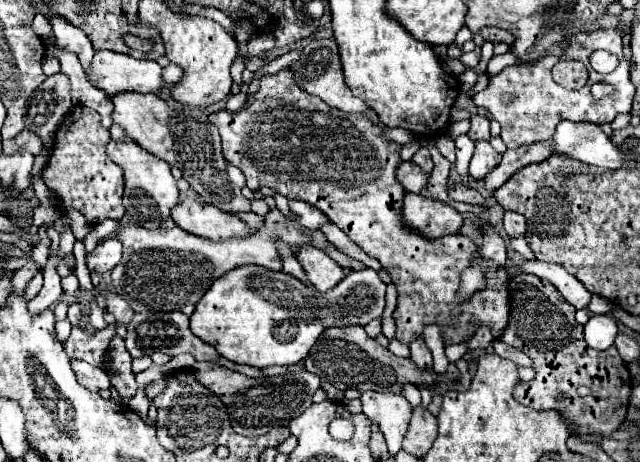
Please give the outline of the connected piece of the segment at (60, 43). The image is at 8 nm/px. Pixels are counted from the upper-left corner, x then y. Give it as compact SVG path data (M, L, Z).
M52 16L50 22L52 22L54 36L56 36L56 46L64 52L74 52L78 56L80 64L84 66L84 70L88 70L92 56L94 56L94 50L92 50L88 36L80 28L72 26L70 22L66 22L60 16Z

